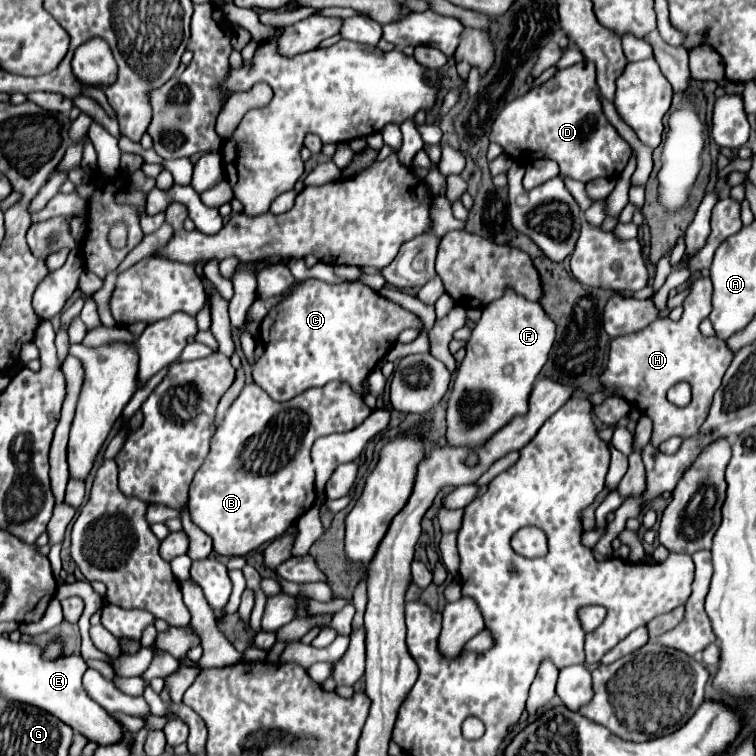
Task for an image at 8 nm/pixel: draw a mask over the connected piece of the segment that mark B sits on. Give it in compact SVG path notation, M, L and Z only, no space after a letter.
M330 382L320 388L306 390L288 402L274 402L256 384L244 386L228 408L222 424L216 428L210 452L190 484L188 508L192 522L212 538L214 550L228 558L246 556L250 550L284 536L316 500L314 466L310 458L314 440L334 432L348 432L362 424L370 414L372 410L364 404L360 394L342 382Z

